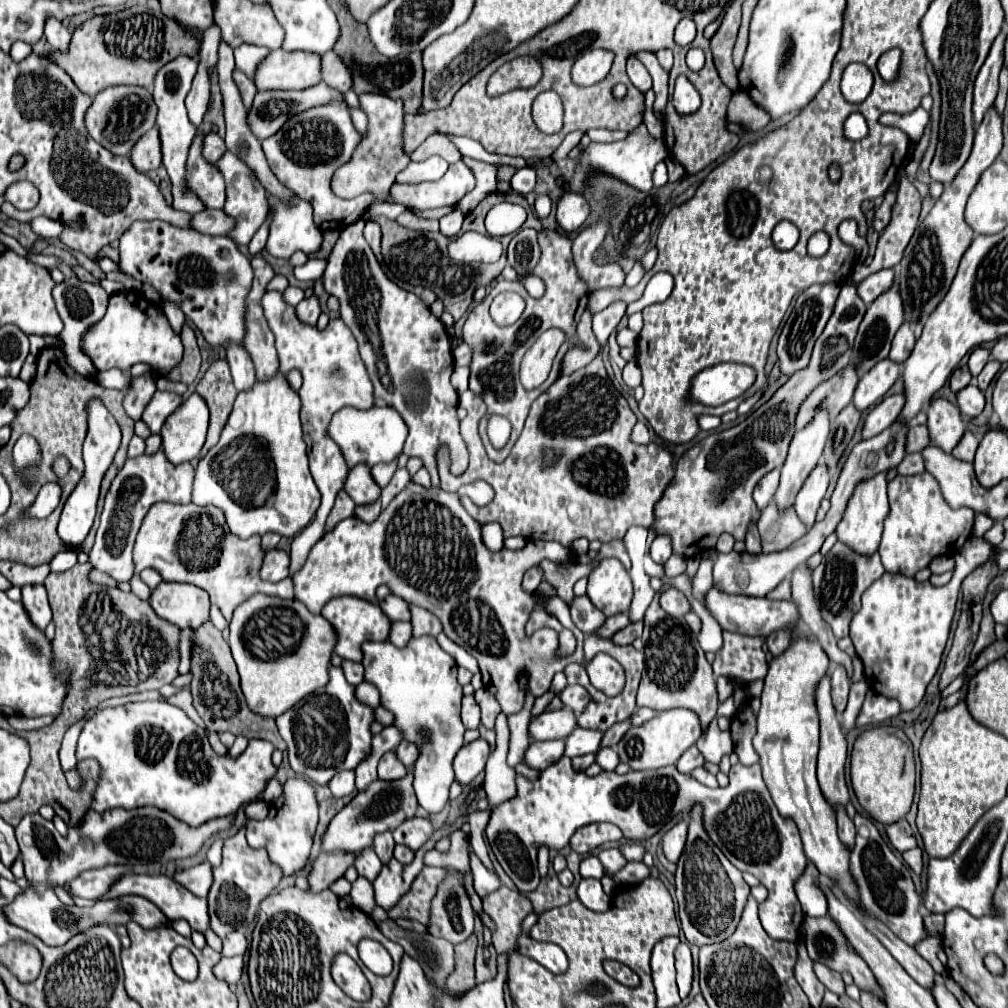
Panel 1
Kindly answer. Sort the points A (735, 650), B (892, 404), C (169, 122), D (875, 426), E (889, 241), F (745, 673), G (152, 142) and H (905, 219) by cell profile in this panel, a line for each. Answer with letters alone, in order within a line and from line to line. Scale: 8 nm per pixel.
A F
B D
C
E H
G

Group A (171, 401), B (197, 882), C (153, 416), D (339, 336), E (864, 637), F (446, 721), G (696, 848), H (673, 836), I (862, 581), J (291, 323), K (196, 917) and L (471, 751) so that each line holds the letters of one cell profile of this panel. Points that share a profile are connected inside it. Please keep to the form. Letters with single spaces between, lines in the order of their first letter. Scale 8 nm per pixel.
A C
B
D J
E
F
G
H
I
K
L

